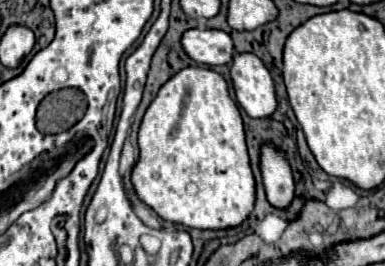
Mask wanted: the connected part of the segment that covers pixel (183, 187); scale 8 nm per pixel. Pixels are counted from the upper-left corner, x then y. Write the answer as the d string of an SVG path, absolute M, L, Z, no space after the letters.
M183 68L161 86L141 122L139 152L141 156L133 168L131 182L137 196L163 220L199 230L225 230L243 224L251 216L255 178L249 164L241 112L229 96L225 78L211 68Z

